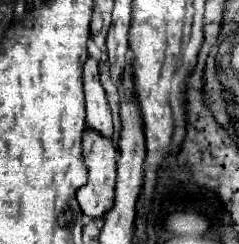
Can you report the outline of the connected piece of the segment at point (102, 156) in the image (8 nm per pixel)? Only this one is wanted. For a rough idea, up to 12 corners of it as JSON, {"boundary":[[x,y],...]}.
{"boundary":[[83,132],[89,180],[77,190],[85,216],[113,206],[115,146]]}

